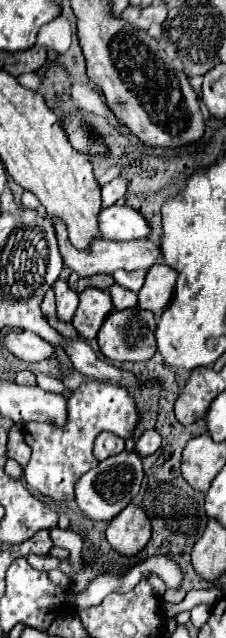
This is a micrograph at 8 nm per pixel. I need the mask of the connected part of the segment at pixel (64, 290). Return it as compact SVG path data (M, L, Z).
M65 281L55 283L53 289L55 289L55 299L57 299L57 317L59 317L59 321L71 323L73 315L77 311L77 305L79 305L79 295L69 291Z

